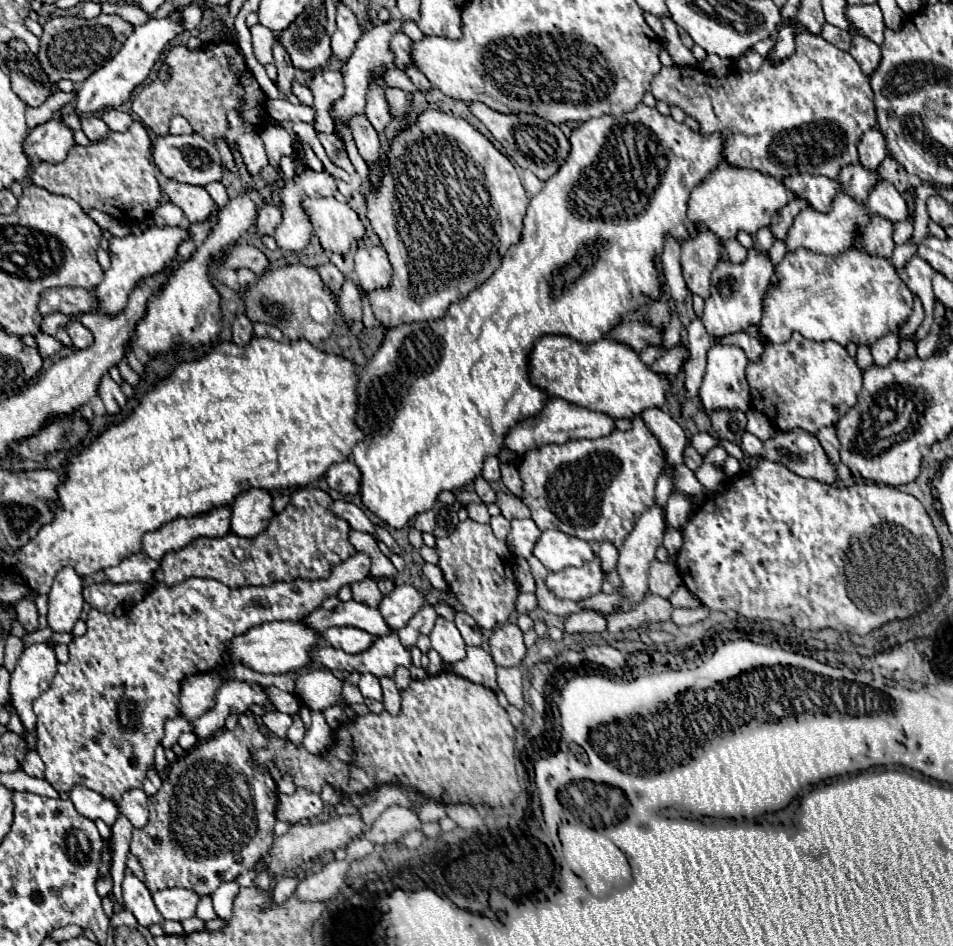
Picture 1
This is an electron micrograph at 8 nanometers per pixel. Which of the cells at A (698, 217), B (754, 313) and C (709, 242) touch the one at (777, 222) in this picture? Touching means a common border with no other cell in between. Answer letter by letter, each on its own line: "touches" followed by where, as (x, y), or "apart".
A: touches (779, 210)
B: apart
C: apart

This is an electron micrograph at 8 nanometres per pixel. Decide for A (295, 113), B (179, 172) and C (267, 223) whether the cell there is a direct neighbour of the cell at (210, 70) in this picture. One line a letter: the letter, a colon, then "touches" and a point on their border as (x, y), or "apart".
A: touches (265, 107)
B: touches (203, 137)
C: apart

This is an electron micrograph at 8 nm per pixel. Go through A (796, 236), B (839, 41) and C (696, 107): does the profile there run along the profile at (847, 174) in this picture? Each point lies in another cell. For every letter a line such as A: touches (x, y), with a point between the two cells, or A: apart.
A: touches (852, 197)
B: apart
C: touches (844, 167)

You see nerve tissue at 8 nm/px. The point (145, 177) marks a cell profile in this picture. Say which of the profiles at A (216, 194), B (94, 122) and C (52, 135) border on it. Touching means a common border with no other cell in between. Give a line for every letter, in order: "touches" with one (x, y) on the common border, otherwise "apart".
A: apart
B: touches (102, 137)
C: touches (57, 163)

